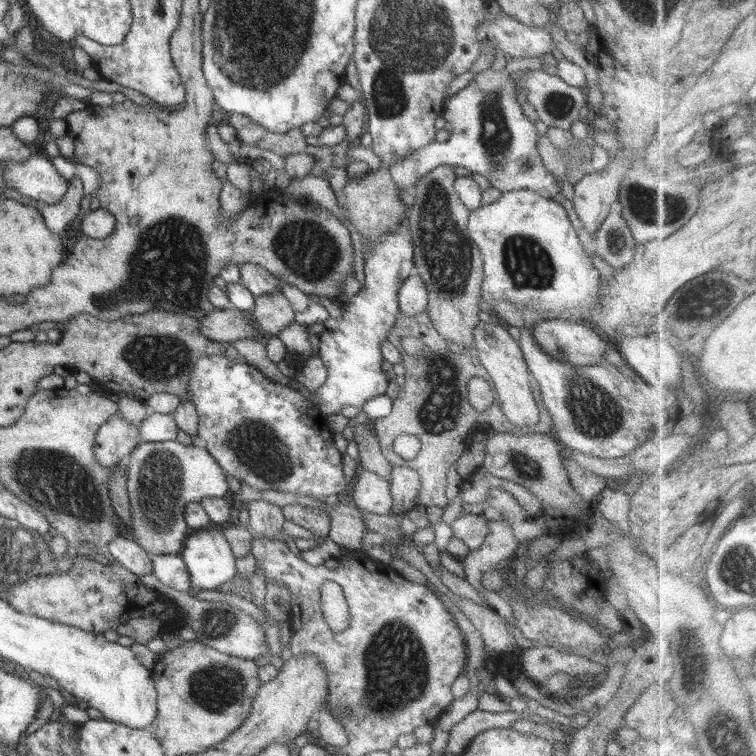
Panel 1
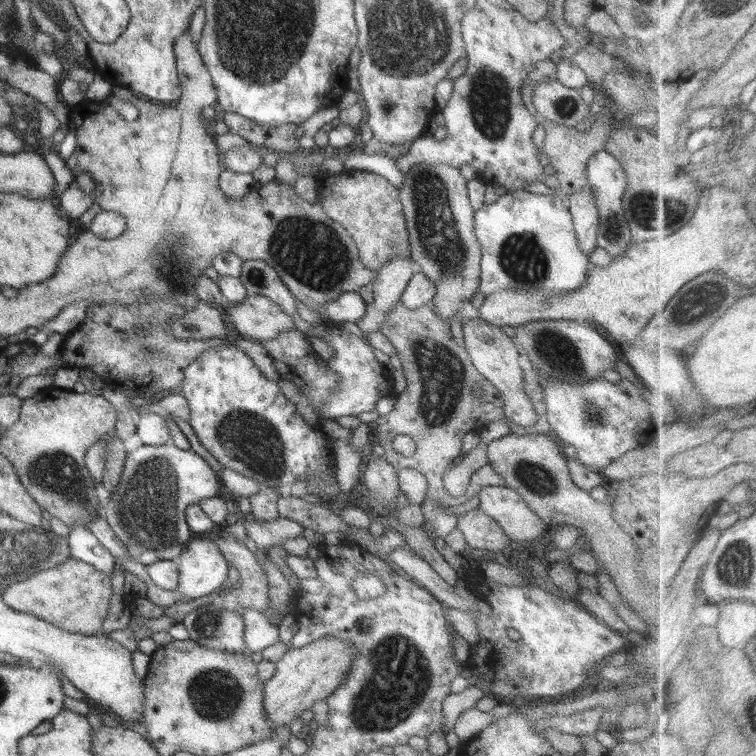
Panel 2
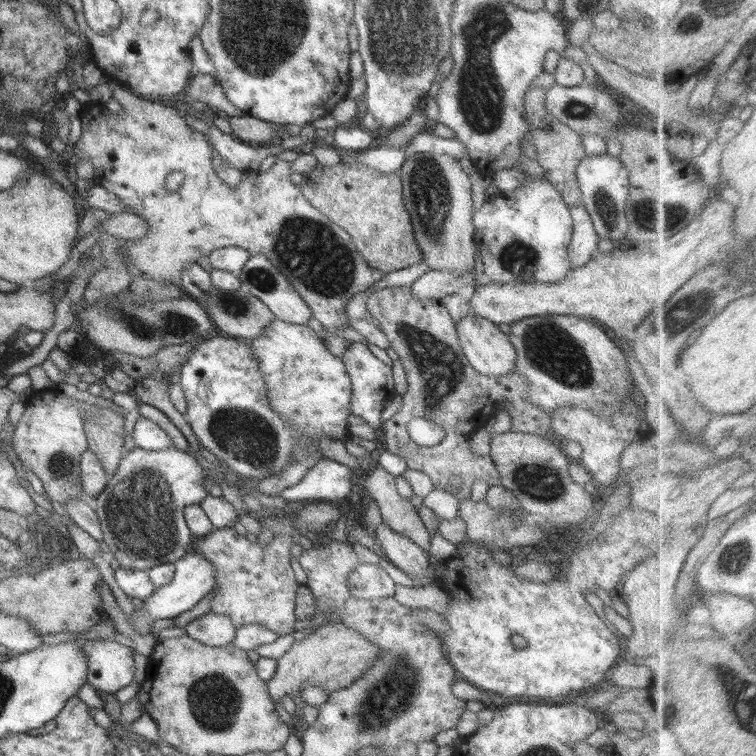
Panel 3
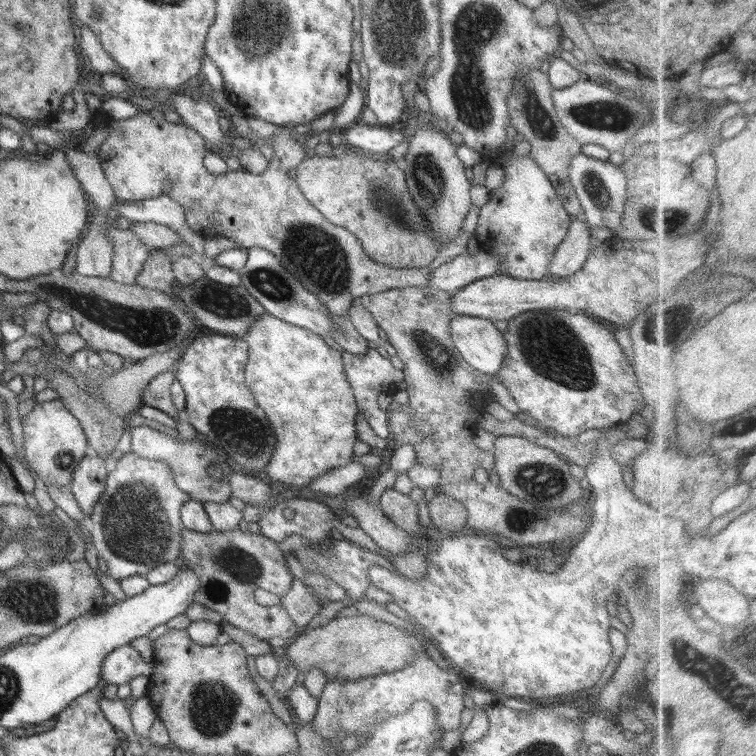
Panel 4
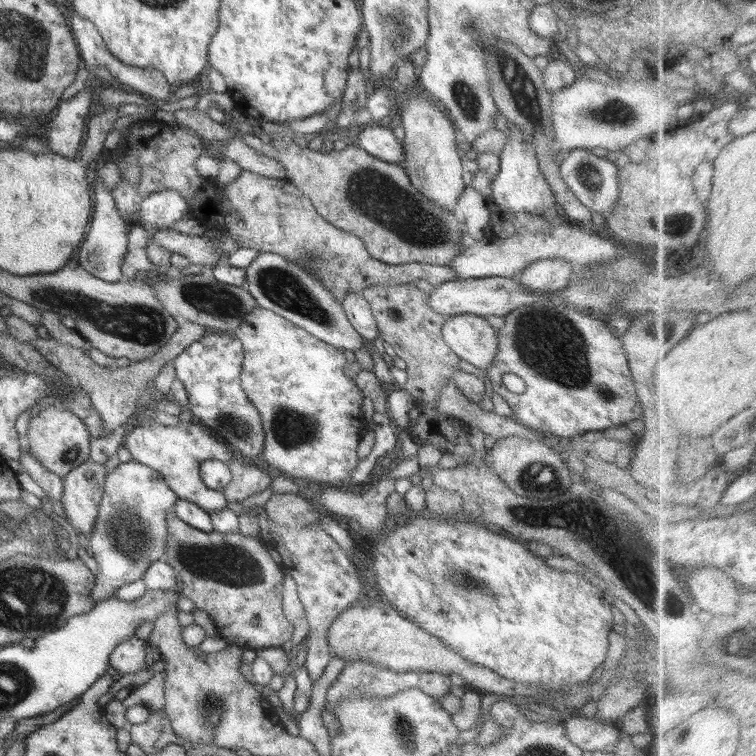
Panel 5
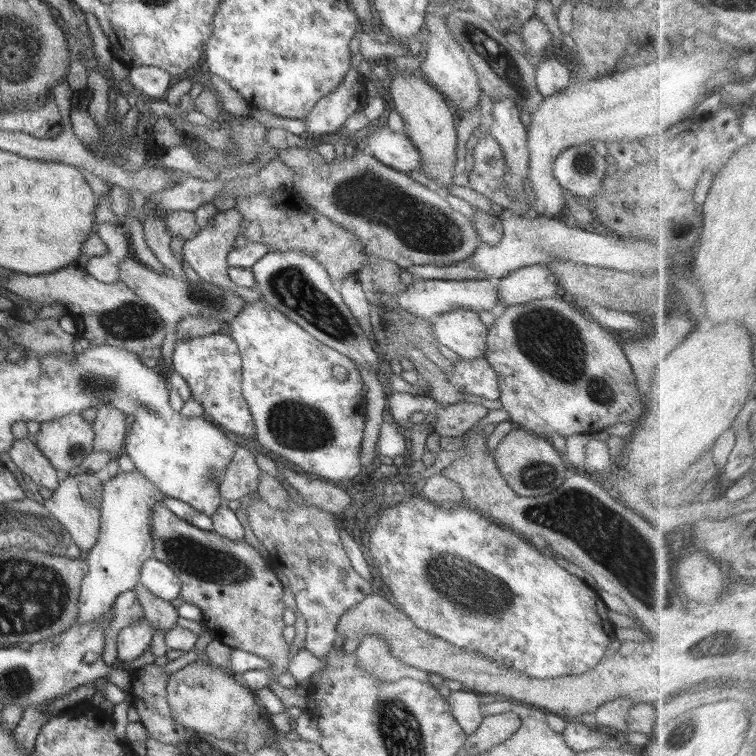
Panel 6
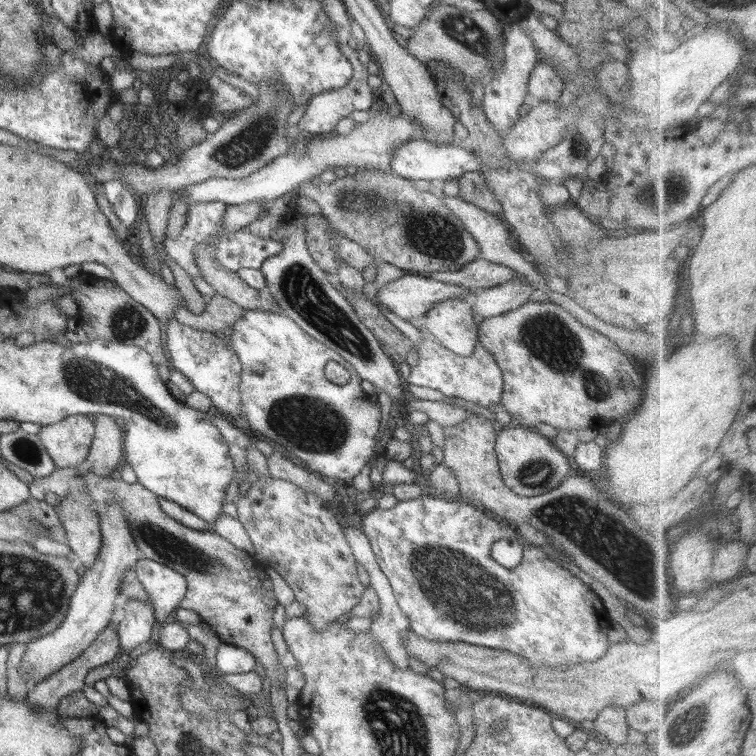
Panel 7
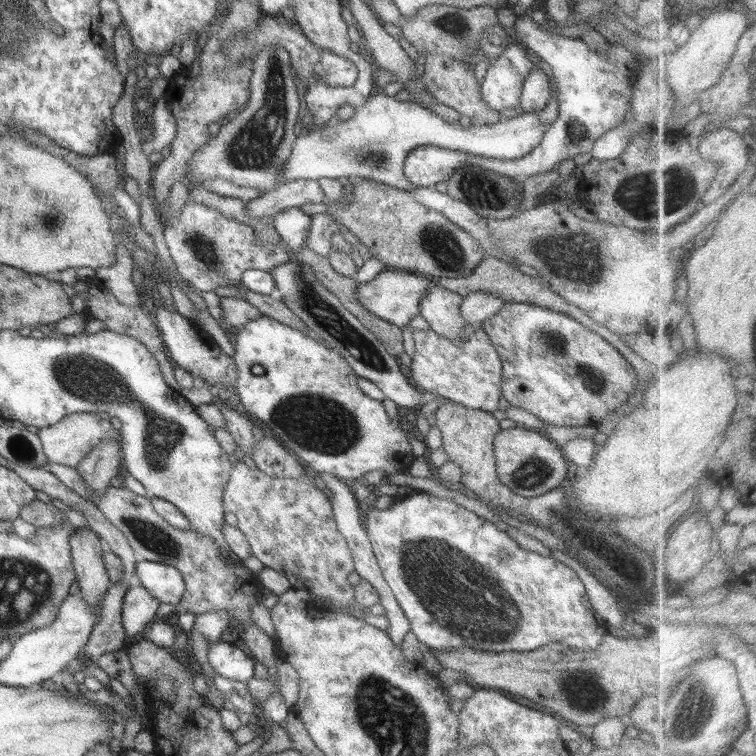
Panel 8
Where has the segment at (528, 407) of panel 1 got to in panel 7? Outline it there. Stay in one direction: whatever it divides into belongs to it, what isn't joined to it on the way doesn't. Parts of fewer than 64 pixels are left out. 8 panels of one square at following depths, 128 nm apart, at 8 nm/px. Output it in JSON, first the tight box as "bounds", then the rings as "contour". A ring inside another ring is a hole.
{"bounds":[425,298,478,356],"contour":[[[451,298],[437,303],[426,313],[425,331],[458,356],[472,356],[477,345],[478,326],[470,301]]]}

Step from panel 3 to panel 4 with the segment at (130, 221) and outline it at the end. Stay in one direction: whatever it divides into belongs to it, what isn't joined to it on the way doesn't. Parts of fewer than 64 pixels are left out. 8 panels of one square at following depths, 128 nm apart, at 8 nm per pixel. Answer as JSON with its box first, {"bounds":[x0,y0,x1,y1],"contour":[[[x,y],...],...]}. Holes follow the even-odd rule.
{"bounds":[129,222,184,251],"contour":[[[135,222],[132,223],[132,227],[129,229],[143,244],[156,251],[180,246],[184,241],[176,231],[155,222]]]}

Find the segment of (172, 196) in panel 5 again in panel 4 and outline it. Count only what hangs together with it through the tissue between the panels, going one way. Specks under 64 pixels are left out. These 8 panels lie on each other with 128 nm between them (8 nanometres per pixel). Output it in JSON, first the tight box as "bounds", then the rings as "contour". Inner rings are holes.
{"bounds":[112,195,206,262],"contour":[[[168,195],[138,201],[117,200],[112,212],[134,223],[155,222],[171,228],[193,248],[194,257],[202,262],[206,240],[186,224],[184,207]]]}

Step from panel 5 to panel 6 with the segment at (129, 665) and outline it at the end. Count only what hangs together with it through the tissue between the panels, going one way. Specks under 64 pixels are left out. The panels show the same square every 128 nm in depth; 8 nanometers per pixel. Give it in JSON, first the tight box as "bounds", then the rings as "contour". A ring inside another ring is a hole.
{"bounds":[117,618,154,663],"contour":[[[139,618],[133,626],[123,628],[117,636],[117,657],[126,663],[136,660],[149,648],[154,633],[152,624],[144,618]]]}

